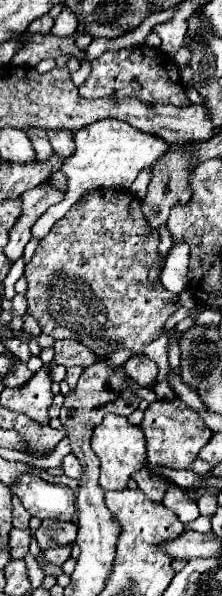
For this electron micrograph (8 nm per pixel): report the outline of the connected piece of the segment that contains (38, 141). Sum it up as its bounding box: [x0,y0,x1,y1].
[26,130,54,160]

